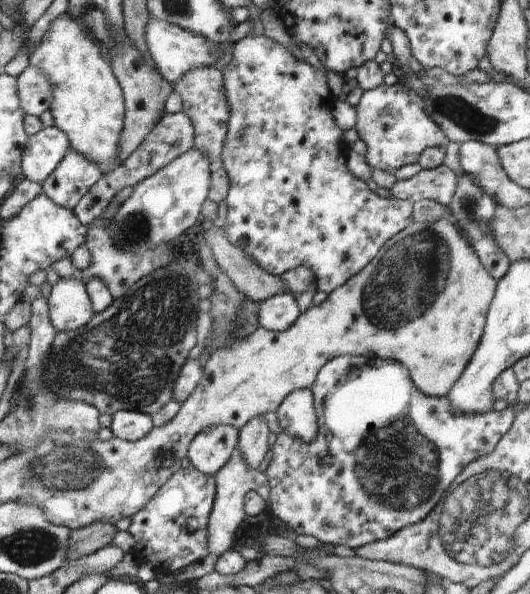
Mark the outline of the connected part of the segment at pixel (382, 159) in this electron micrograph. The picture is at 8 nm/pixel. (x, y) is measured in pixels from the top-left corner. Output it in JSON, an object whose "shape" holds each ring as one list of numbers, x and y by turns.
{"shape":[[383,82,376,88,364,91,356,107,358,120,355,128,359,139,366,144,367,151,364,162,368,163,372,169,386,171,394,175,394,170,398,170,398,168,402,168,406,164,419,162,420,156,428,148,446,147,448,140,442,134,442,130,432,122,432,118,424,112,424,103,423,98,420,98,414,91,398,82,391,86,387,86]]}

